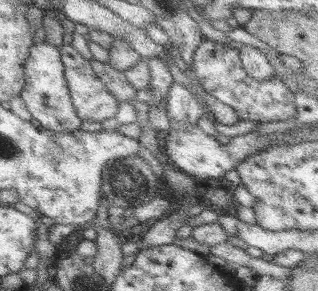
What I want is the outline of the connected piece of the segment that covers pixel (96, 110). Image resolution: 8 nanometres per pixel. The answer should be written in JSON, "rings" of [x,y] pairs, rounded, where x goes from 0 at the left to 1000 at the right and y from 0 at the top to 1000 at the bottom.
{"rings":[[[208,148],[186,158],[186,196],[239,399],[277,419],[311,423],[327,405],[358,402],[371,351],[296,258],[280,210]]]}

